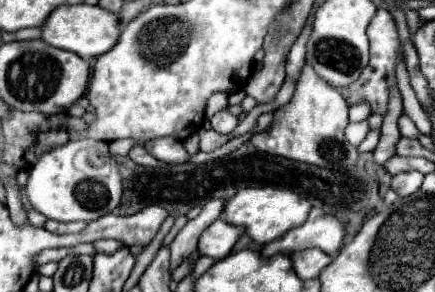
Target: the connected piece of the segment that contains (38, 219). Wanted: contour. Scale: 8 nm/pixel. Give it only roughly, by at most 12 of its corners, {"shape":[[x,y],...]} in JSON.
{"shape":[[19,190],[19,200],[33,226],[43,226],[47,218],[29,206],[25,190]]}

